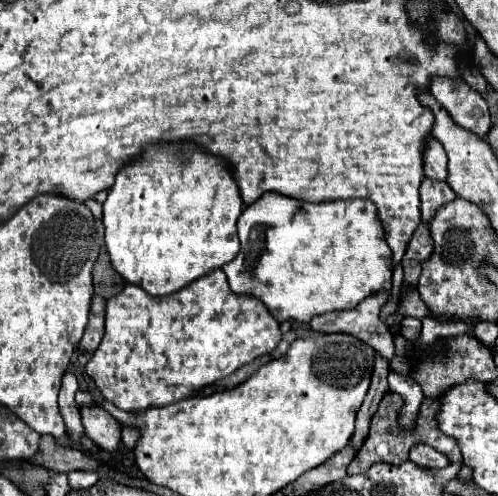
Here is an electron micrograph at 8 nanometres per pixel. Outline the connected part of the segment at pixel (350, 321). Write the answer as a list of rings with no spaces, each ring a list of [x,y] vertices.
[[[379,290],[379,294],[367,296],[353,310],[315,316],[311,320],[311,328],[323,334],[335,334],[335,332],[351,334],[367,342],[379,354],[395,356],[393,336],[389,334],[389,328],[385,328],[385,324],[379,320],[379,312],[389,302],[389,298],[391,298],[389,290]]]

